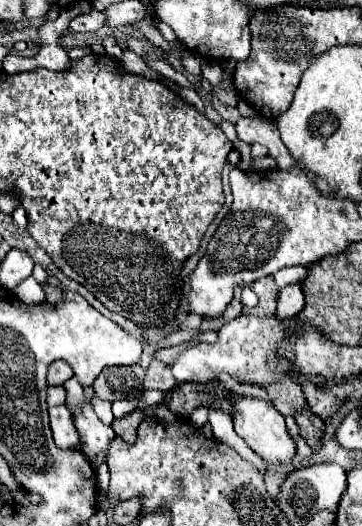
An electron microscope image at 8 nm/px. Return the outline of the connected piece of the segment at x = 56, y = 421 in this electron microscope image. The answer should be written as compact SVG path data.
M54 406L50 412L50 426L54 434L54 442L58 448L76 448L80 446L80 436L76 432L72 414L66 406Z

